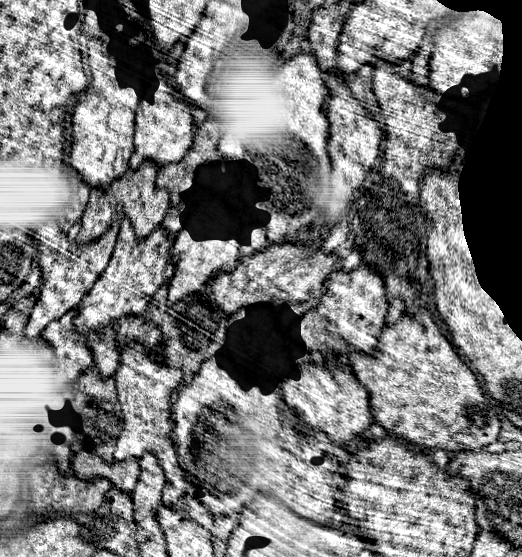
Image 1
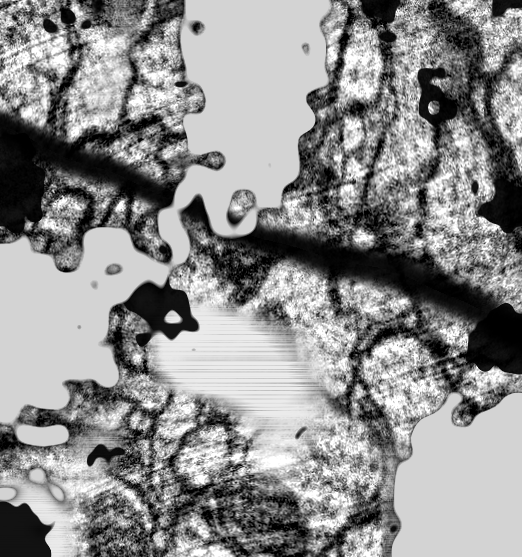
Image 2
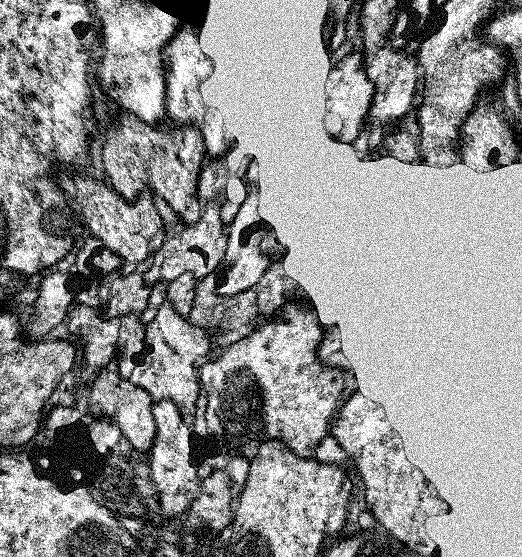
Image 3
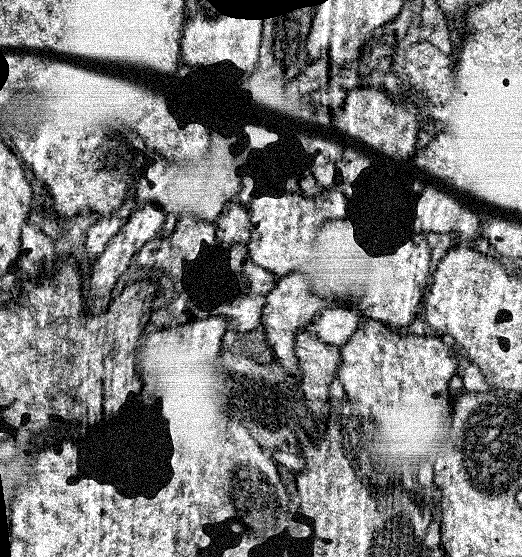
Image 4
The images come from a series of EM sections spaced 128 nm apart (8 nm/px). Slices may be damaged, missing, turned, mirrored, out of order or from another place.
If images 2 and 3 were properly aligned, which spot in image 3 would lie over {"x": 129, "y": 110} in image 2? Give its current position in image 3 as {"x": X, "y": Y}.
{"x": 170, "y": 125}

